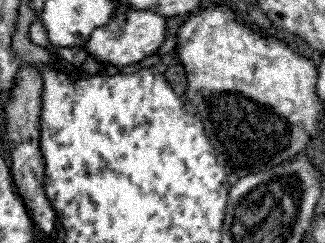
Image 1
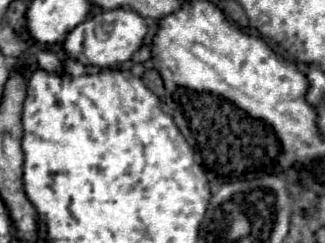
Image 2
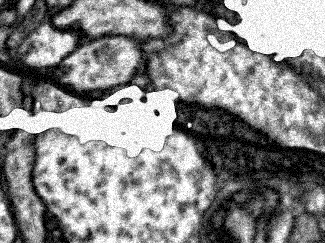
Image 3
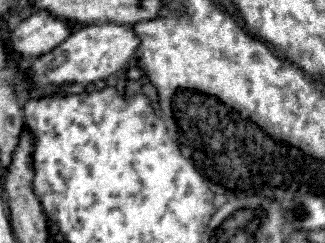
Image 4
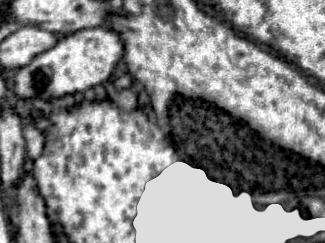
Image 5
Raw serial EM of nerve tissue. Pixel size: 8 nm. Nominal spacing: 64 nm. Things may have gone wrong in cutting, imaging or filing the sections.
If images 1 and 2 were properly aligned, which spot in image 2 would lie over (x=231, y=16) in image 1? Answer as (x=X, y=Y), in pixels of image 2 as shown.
(x=217, y=21)

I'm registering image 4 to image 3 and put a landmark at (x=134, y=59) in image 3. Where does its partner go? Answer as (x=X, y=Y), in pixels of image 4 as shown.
(x=137, y=45)

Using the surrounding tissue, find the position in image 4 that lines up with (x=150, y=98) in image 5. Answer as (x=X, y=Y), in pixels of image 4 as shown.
(x=150, y=95)

